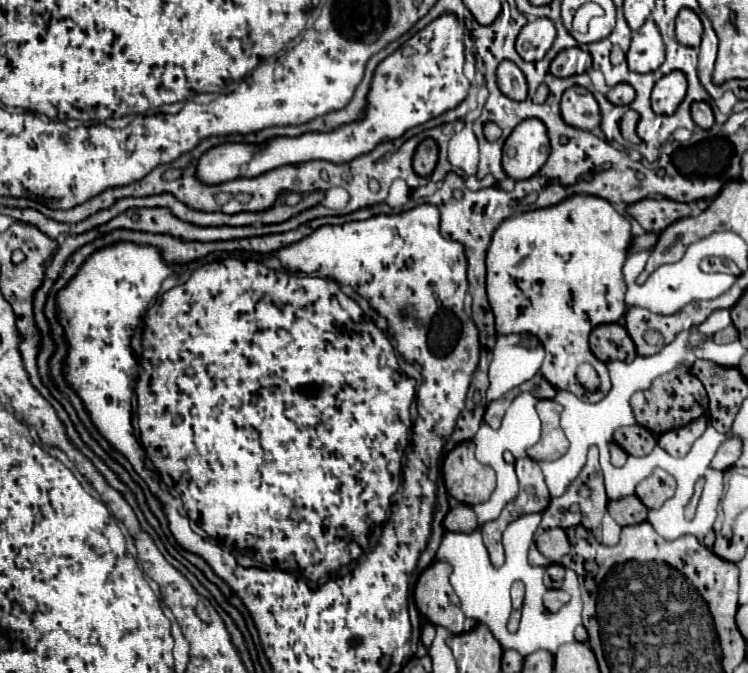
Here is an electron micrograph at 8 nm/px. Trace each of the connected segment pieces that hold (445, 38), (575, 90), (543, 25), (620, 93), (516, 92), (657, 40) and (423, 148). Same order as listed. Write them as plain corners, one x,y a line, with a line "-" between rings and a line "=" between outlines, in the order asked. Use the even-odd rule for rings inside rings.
453,13
441,15
435,21
431,21
423,31
413,35
401,49
397,49
393,55
389,55
385,61
379,63
375,71
375,79
371,83
371,95
367,95
367,115
361,123
349,123
343,125
335,131
329,131
327,135
301,135
299,139
271,139
267,147
251,147
245,143
225,143
217,145
209,151
205,151
197,163
197,179
207,185
215,183
225,183
231,179
241,179
241,177
257,177
267,171
273,171
283,165
299,165
315,159
325,159
331,163
349,163
355,157
363,153
371,153
381,141
391,141
401,137
407,129
423,125
425,121
439,117
441,113
455,109
469,91
469,79
463,75
463,63
465,63
465,45
463,45
463,27
459,25
457,17
=
575,85
575,87
567,89
561,97
559,107
561,107
563,121
571,127
591,131
591,129
599,127
599,123
601,123
599,105
597,105
595,97
591,95
591,91
587,91
585,87
=
533,19
521,29
521,33
517,37
517,43
515,43
515,49
525,61
539,61
551,49
553,41
555,41
553,21
551,19
-
523,41
531,41
535,45
535,49
523,51
523,47
521,47
=
619,83
619,85
609,89
607,99
613,105
629,105
635,99
635,89
631,85
627,85
627,83
=
503,61
497,67
497,85
499,85
501,93
507,95
513,101
525,101
525,97
527,97
527,81
525,81
525,75
511,61
=
649,17
641,29
633,33
631,47
627,51
629,69
635,73
651,73
665,61
665,43
655,21
=
425,139
419,143
415,157
413,157
413,169
421,177
429,177
437,165
437,143
433,139

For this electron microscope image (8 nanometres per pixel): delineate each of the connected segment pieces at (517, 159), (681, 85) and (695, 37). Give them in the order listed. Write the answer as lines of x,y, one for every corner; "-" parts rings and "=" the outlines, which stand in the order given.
539,119
521,121
503,145
503,171
513,181
535,175
549,157
547,129
=
681,71
663,75
651,93
651,107
657,115
673,115
687,91
687,79
=
681,9
677,15
677,27
675,27
675,35
677,41
697,49
701,43
701,35
703,35
703,25
701,19
695,15
695,11
691,9

